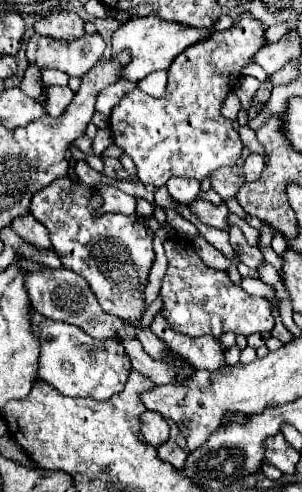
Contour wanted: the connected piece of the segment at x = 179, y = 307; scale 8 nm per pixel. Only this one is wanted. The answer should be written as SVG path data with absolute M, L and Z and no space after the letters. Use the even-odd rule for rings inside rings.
M172 237L164 243L164 249L168 255L168 271L162 279L160 289L160 295L164 299L162 315L174 331L190 337L220 337L226 331L248 337L252 333L272 331L274 317L270 303L266 299L252 297L240 285L234 285L226 271L208 267L188 243L188 239Z

